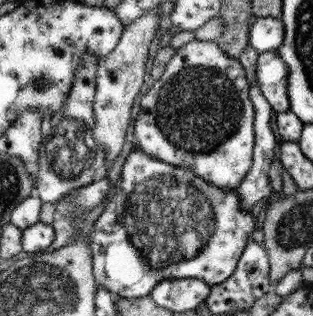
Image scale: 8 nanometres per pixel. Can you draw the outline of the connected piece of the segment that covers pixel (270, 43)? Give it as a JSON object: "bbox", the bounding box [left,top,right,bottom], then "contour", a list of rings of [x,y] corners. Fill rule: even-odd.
{"bbox":[248,17,284,54],"contour":[[[258,17],[250,25],[248,42],[259,54],[277,51],[283,45],[284,24],[279,17]]]}

